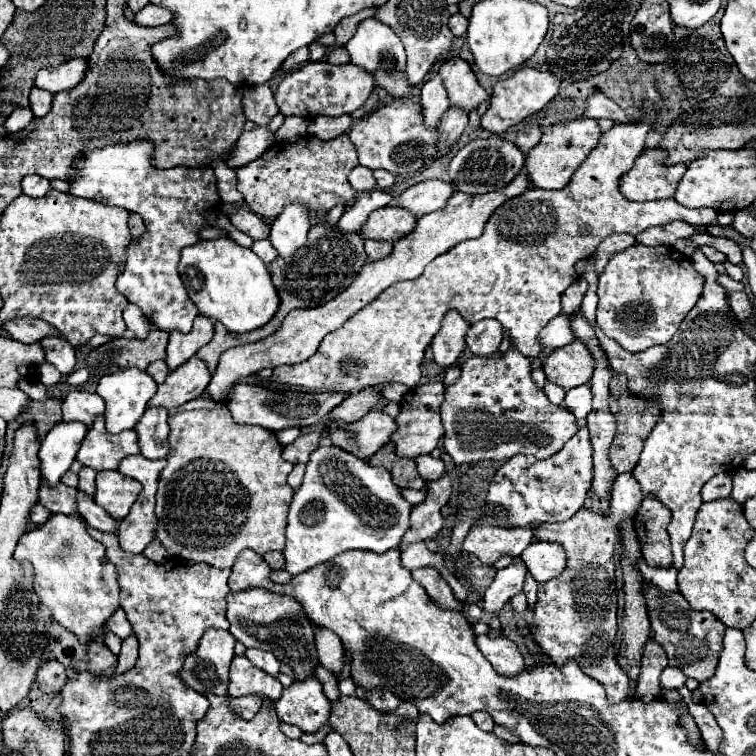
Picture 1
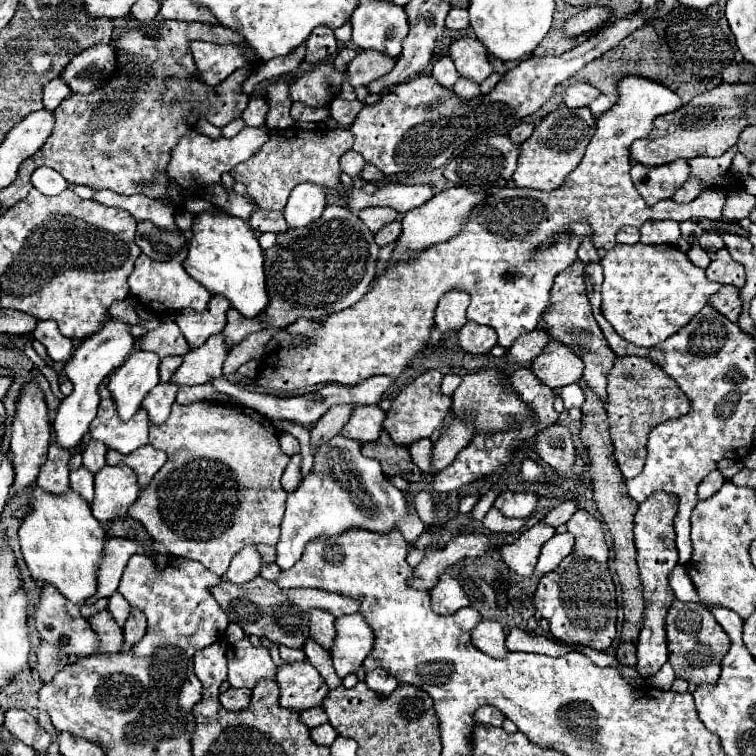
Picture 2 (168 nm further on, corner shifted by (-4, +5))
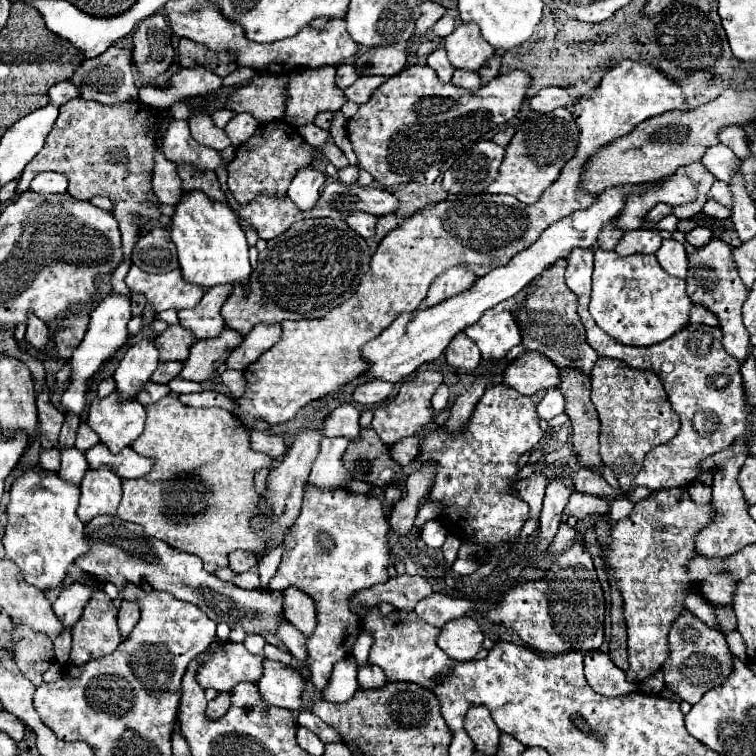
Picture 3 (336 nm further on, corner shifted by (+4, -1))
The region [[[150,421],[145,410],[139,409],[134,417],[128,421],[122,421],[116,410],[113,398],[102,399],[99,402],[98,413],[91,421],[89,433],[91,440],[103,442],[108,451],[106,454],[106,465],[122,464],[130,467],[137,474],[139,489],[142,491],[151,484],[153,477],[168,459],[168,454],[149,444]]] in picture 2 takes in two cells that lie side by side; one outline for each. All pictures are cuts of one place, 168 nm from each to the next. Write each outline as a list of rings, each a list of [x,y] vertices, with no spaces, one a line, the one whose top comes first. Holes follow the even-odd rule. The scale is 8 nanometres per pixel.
[[[108,398],[99,402],[98,413],[91,421],[89,433],[92,441],[103,442],[108,450],[128,455],[149,444],[149,426],[150,421],[143,408],[133,418],[122,421],[113,398]]]
[[[151,444],[139,447],[139,449],[124,455],[118,451],[108,450],[106,454],[106,465],[122,464],[130,467],[137,474],[139,489],[142,491],[151,484],[153,477],[163,464],[167,461],[168,454],[155,448]]]

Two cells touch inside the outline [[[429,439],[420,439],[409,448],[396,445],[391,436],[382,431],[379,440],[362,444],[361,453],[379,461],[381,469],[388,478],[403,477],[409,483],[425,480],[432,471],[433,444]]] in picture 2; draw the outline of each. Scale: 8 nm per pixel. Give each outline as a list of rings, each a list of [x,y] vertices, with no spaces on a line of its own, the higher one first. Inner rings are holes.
[[[384,430],[378,441],[362,444],[361,453],[364,457],[379,461],[383,473],[388,478],[403,477],[409,483],[417,483],[417,481],[426,479],[424,473],[411,460],[409,448],[396,445]]]
[[[420,439],[409,446],[411,460],[425,476],[432,471],[432,449],[433,444],[429,439]]]

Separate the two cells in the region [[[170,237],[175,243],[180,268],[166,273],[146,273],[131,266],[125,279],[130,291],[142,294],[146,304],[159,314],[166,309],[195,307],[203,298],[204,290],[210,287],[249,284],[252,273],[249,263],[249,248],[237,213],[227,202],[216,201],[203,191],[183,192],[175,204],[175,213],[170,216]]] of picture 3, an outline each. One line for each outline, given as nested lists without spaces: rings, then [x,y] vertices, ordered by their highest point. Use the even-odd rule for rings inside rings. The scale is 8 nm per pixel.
[[[200,190],[183,192],[170,218],[170,237],[177,248],[184,280],[204,289],[226,285],[248,286],[252,273],[250,247],[240,218],[227,202],[211,199]]]
[[[131,266],[125,279],[130,291],[142,294],[146,304],[159,314],[166,309],[183,309],[195,307],[204,295],[204,288],[184,280],[180,268],[166,273],[146,273],[136,266]]]

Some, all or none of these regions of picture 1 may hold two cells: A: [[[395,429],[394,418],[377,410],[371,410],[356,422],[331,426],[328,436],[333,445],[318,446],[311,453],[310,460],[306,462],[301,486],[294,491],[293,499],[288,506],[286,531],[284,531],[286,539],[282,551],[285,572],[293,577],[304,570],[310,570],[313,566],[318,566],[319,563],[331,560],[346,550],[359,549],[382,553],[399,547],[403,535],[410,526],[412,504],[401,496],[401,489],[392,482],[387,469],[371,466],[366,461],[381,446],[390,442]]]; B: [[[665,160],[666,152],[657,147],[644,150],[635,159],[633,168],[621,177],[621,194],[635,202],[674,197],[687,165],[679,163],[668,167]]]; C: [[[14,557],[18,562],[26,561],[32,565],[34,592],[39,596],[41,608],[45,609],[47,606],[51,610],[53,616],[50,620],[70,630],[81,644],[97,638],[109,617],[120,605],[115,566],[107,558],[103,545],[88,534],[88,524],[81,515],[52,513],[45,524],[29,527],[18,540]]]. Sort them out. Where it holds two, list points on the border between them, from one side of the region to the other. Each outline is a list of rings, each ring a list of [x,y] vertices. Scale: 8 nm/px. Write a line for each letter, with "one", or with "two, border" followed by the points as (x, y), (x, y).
A: two, border (333, 445), (337, 445), (365, 460)
B: one
C: one

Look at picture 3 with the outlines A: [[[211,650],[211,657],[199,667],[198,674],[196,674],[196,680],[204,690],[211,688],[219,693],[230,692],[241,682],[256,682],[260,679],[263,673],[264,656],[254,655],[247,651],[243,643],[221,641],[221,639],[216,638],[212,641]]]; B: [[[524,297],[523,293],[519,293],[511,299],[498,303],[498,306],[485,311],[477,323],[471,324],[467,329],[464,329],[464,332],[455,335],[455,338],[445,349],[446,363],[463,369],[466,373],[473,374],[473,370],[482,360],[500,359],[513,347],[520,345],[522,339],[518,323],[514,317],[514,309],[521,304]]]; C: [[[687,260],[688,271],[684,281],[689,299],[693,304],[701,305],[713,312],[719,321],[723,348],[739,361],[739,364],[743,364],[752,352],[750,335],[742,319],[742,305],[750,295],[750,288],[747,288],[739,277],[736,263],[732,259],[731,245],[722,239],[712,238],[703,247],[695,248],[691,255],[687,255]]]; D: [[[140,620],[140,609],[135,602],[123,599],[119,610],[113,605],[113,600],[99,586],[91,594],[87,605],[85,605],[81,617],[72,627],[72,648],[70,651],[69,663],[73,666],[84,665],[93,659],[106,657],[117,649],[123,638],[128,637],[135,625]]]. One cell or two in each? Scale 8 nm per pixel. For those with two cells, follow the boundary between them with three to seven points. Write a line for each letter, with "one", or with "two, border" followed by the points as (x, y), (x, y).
A: one
B: two, border (463, 332), (478, 347), (482, 359)
C: one
D: two, border (118, 610), (117, 626), (122, 638)

